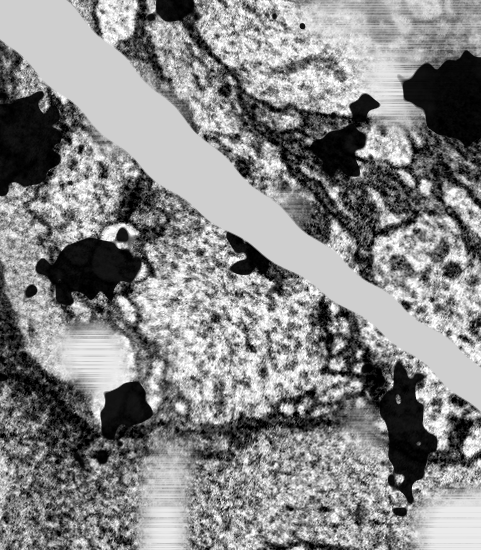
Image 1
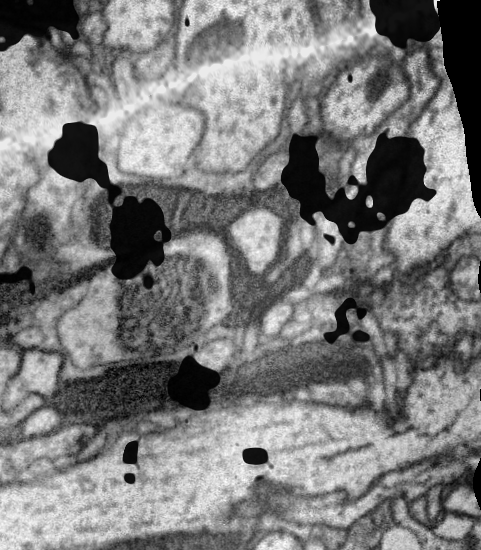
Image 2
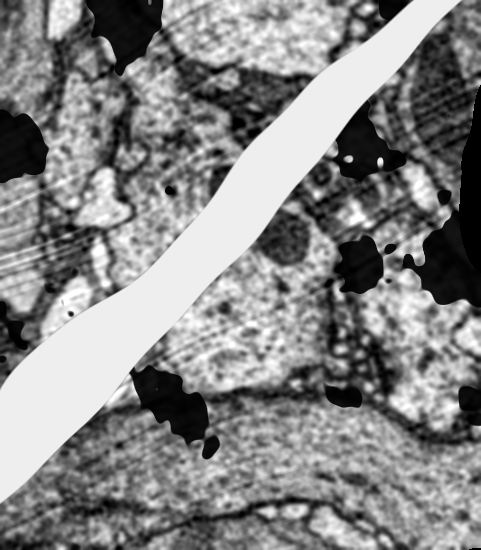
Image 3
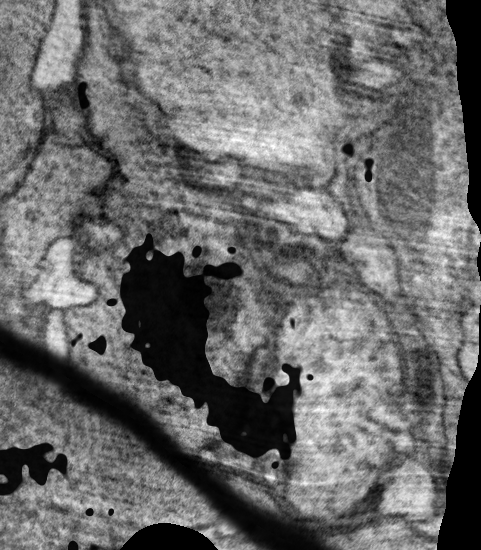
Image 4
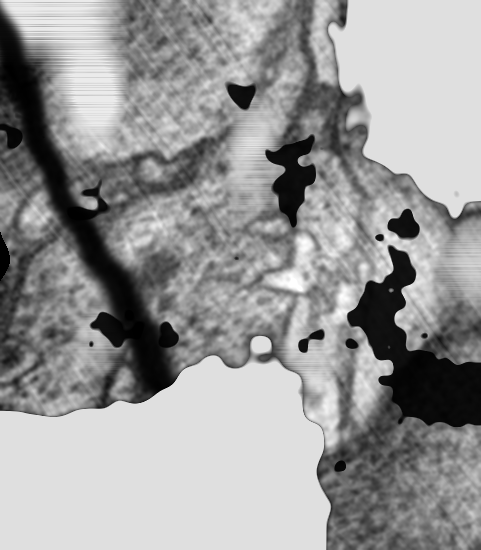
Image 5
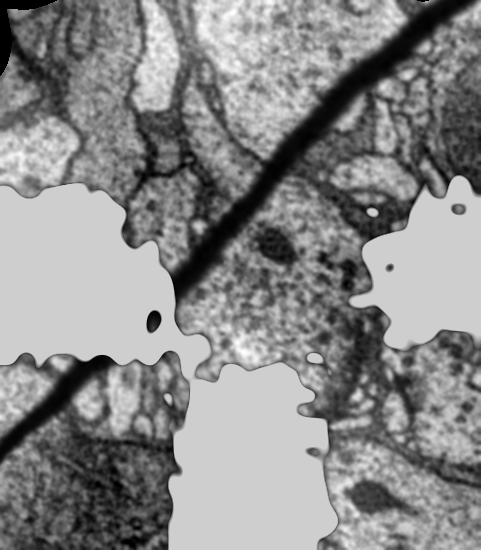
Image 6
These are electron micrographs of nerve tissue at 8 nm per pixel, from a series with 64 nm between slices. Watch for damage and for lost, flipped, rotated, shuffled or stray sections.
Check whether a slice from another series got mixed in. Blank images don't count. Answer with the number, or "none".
2

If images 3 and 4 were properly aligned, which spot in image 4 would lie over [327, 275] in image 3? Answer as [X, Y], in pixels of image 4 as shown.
[249, 351]

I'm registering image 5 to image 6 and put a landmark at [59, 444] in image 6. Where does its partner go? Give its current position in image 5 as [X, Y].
[401, 447]

